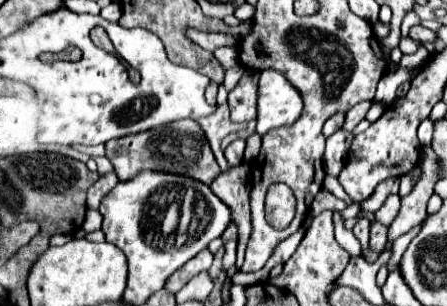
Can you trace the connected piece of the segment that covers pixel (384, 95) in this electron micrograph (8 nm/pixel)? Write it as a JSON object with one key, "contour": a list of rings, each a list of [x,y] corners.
{"contour":[[[400,68],[393,74],[384,74],[381,77],[374,99],[391,105],[396,99],[396,91],[400,85],[413,79],[413,68]]]}

